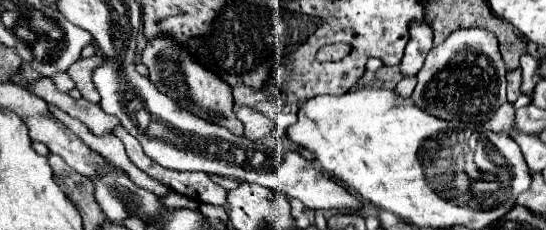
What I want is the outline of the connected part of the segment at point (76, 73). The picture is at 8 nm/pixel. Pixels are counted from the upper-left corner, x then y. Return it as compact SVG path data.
M97 54L91 56L91 58L79 58L71 68L69 68L69 76L71 80L77 84L77 90L83 94L85 100L89 102L97 102L99 96L97 96L97 90L93 88L93 82L91 82L91 72L93 72L93 64L97 64Z

